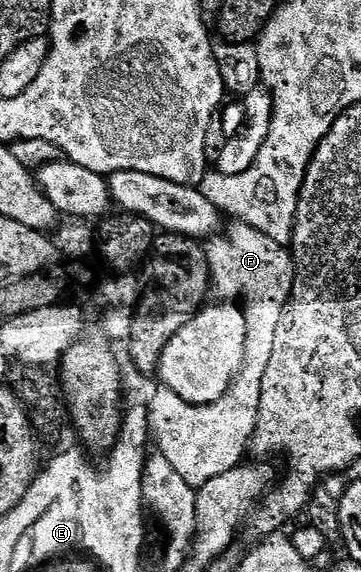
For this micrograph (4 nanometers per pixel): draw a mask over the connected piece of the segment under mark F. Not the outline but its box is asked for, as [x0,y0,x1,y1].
[148,221,294,490]

